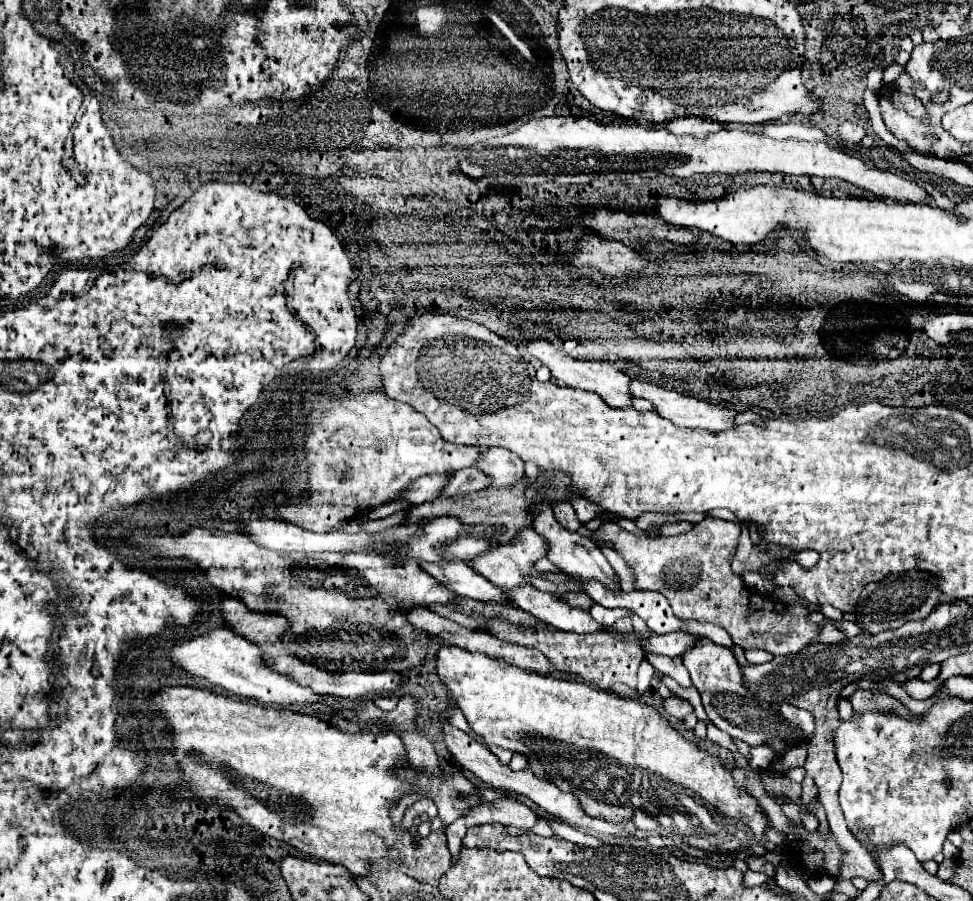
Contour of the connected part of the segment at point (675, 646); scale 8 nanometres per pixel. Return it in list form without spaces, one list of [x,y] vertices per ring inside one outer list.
[[[651,632],[651,638],[647,642],[641,642],[643,650],[647,652],[655,652],[655,654],[665,654],[665,656],[683,656],[687,648],[693,646],[697,638],[691,636],[691,634],[683,634],[683,632],[675,632],[675,634],[653,634]]]

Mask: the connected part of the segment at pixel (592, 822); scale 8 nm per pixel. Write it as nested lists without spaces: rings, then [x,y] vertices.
[[[447,724],[447,726],[441,728],[441,738],[443,738],[447,750],[451,752],[453,760],[455,760],[461,768],[473,772],[473,774],[475,774],[477,778],[481,778],[487,786],[491,786],[491,788],[495,788],[495,790],[499,790],[499,792],[509,792],[509,794],[527,796],[527,798],[533,800],[537,806],[541,806],[545,812],[549,812],[549,814],[561,818],[563,822],[567,822],[567,824],[571,824],[571,826],[577,826],[577,828],[585,828],[585,830],[597,832],[597,834],[623,836],[623,832],[629,832],[629,834],[635,832],[635,826],[633,826],[631,822],[627,822],[627,824],[609,824],[609,822],[595,820],[595,818],[587,816],[587,814],[581,810],[579,800],[577,800],[571,792],[561,792],[555,784],[551,784],[551,782],[547,782],[547,780],[543,780],[543,778],[533,776],[531,768],[525,768],[525,770],[515,772],[515,770],[511,770],[509,766],[503,766],[503,764],[499,762],[499,758],[497,758],[489,748],[485,748],[485,746],[479,744],[479,742],[475,742],[475,738],[471,738],[467,732],[463,732],[463,730],[459,730],[459,728],[451,726],[451,724]]]

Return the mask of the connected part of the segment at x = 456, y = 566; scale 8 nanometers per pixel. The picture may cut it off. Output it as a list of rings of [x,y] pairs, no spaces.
[[[419,562],[419,564],[437,582],[449,586],[459,596],[507,604],[507,596],[501,588],[497,588],[495,584],[485,580],[481,574],[477,574],[463,562],[439,562],[439,568],[425,568],[425,562]]]

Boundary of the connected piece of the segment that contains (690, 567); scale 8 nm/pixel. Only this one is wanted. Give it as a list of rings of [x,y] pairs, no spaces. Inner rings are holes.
[[[705,518],[693,530],[677,536],[637,538],[615,522],[603,522],[595,530],[603,546],[613,546],[635,576],[635,590],[661,592],[679,618],[693,618],[699,622],[713,622],[729,632],[741,648],[763,648],[775,656],[801,652],[819,634],[821,626],[805,620],[803,606],[785,606],[779,602],[757,602],[743,580],[733,574],[729,556],[737,548],[739,524]]]

